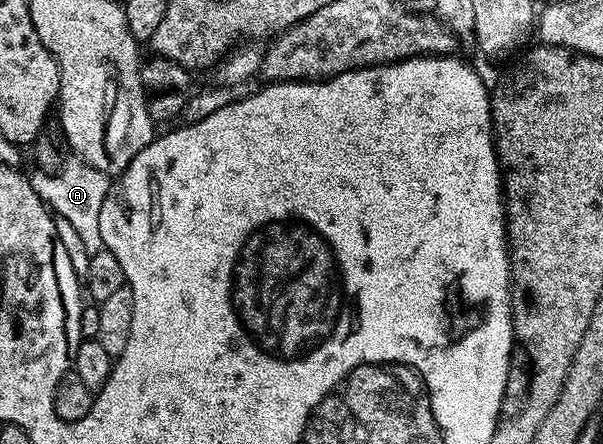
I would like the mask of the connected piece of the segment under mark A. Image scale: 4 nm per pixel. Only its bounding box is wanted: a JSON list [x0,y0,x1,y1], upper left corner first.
[30,162,110,253]

